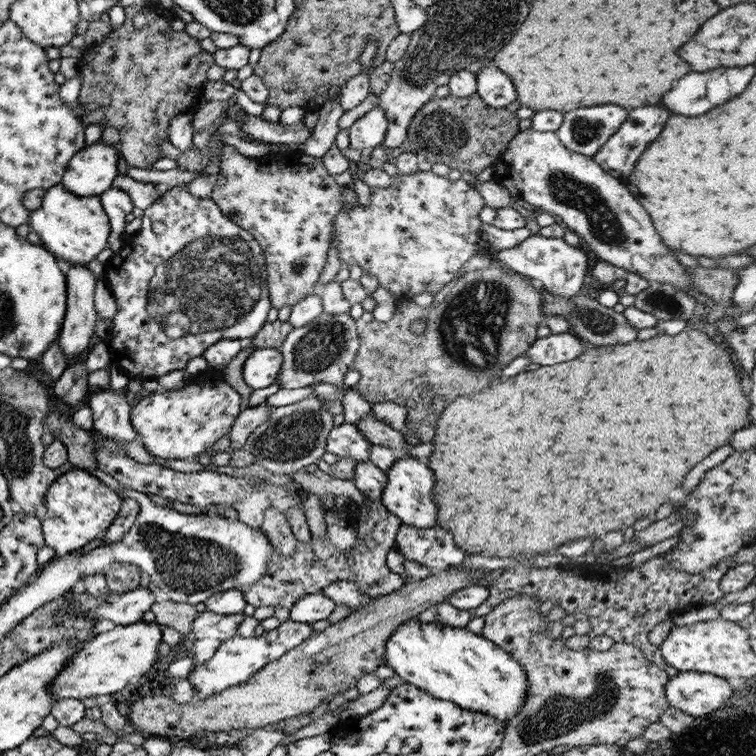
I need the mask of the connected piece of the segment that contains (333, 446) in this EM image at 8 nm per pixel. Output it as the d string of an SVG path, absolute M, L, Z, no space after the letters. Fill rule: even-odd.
M354 424L334 426L327 439L326 452L341 458L354 458L356 462L371 462L370 448L373 445L359 432Z

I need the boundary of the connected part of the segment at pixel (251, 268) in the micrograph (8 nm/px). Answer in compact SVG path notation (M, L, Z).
M182 184L166 189L152 206L149 206L141 217L142 225L140 230L127 237L124 246L118 249L105 263L104 280L118 306L118 311L112 317L113 327L108 332L108 337L103 341L110 350L110 366L116 366L118 370L129 379L138 379L141 382L149 379L162 377L173 371L185 369L190 358L196 358L215 342L226 339L242 339L254 337L258 330L266 324L266 316L270 312L269 288L267 287L267 267L265 256L260 243L241 226L234 224L221 210L212 198L196 198L188 192L188 185Z

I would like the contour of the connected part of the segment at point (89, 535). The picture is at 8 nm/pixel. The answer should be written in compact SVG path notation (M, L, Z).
M70 469L66 473L62 473L48 488L44 500L46 512L41 514L41 527L45 544L50 548L54 548L56 556L62 556L81 549L88 542L96 540L98 536L102 536L106 532L120 511L121 500L121 496L116 491L110 489L85 469Z

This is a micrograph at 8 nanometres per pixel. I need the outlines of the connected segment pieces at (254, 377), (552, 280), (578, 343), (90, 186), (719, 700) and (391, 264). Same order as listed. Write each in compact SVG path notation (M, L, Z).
M254 348L244 364L244 381L254 390L268 388L277 382L283 363L280 349Z
M539 233L532 234L514 248L498 251L496 258L504 265L508 265L508 269L532 278L546 291L562 297L570 297L580 292L589 268L588 254L579 246L571 246L564 241L563 237L543 236Z
M571 331L552 333L546 337L537 338L526 354L532 364L554 366L580 356L584 350L582 346L587 345Z
M103 140L86 145L71 158L61 180L63 186L84 197L106 192L118 176L118 152Z
M679 671L677 675L668 677L665 694L672 708L676 707L686 714L700 717L720 709L720 706L730 698L730 694L734 694L734 687L731 680L720 678L718 675Z
M418 170L412 174L393 176L390 187L370 188L368 205L358 205L358 195L351 185L342 189L344 205L352 204L350 211L343 206L332 223L331 242L337 242L336 250L343 264L349 268L360 266L364 273L371 274L379 280L379 286L390 290L397 300L413 299L422 292L436 296L440 290L448 289L449 282L461 278L462 266L478 256L490 255L494 247L480 234L482 220L478 217L484 205L484 199L477 188L464 179L450 180L448 175L438 176L432 171Z

